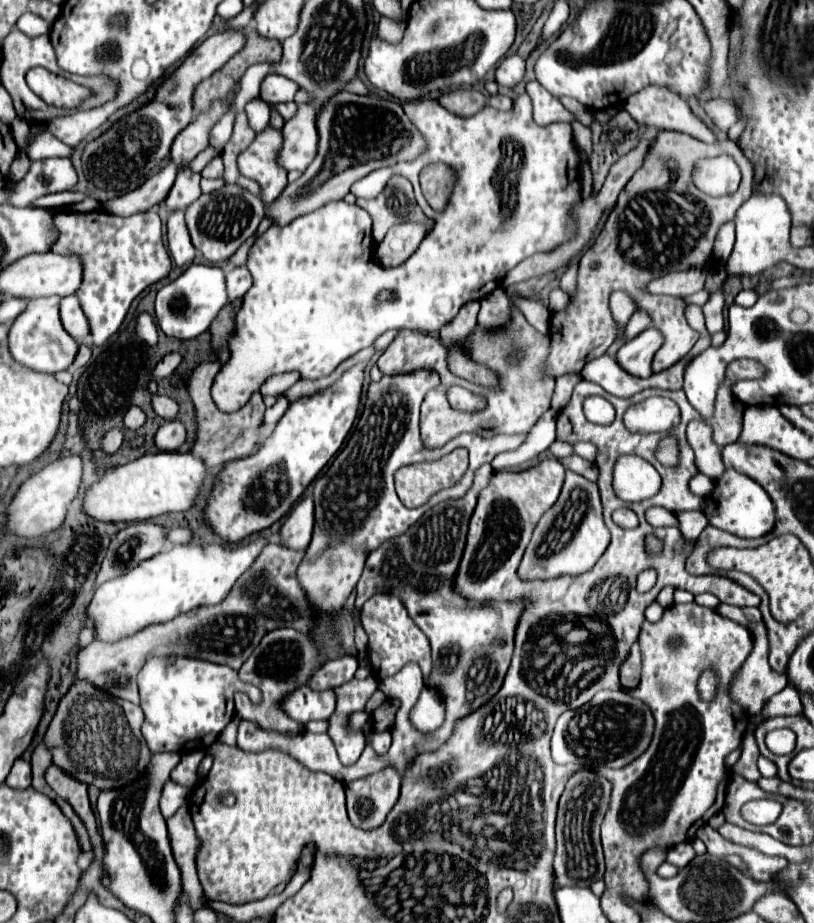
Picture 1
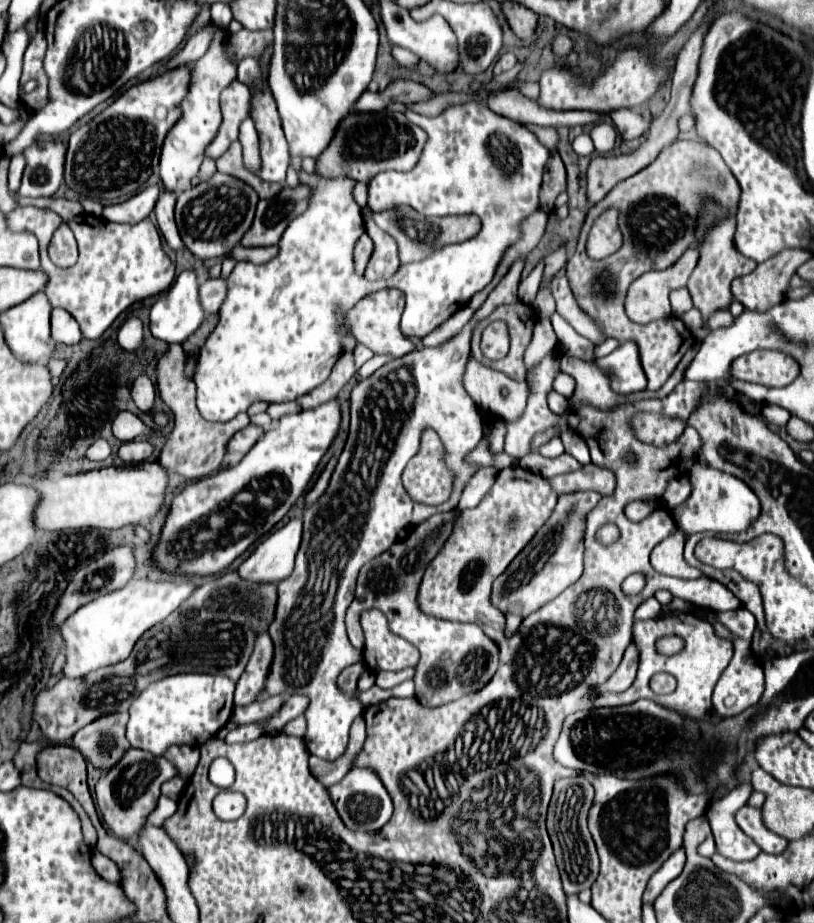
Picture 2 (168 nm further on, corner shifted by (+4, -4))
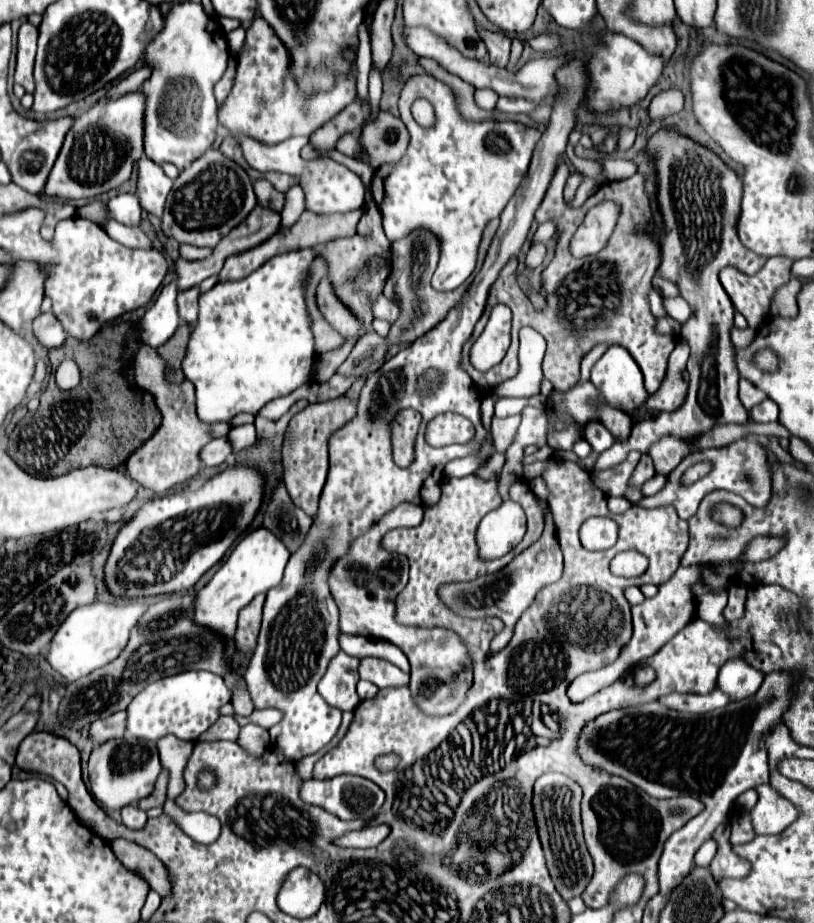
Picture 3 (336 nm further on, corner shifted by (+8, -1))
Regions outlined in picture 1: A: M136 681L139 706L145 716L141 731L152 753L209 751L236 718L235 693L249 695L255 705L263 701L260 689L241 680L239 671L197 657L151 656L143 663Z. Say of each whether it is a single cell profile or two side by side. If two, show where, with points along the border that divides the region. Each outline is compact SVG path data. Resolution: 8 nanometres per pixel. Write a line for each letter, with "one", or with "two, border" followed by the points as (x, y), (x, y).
A: one

